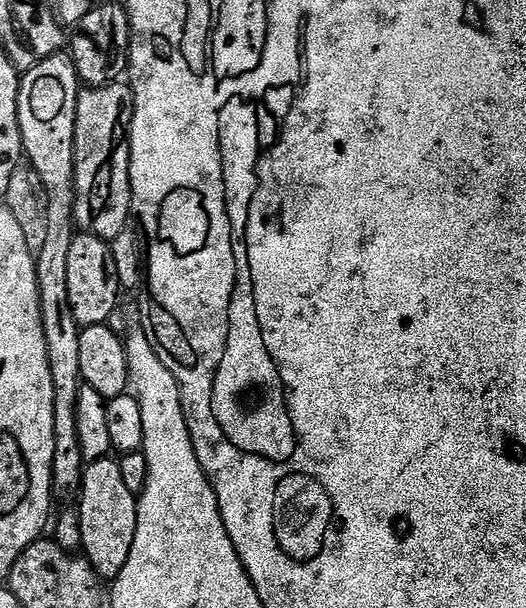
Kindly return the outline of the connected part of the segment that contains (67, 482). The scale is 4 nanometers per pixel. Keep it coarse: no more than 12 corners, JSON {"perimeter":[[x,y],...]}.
{"perimeter":[[71,54],[23,72],[18,125],[44,186],[35,252],[54,381],[53,488],[79,488],[82,329],[66,265],[76,209]]}

